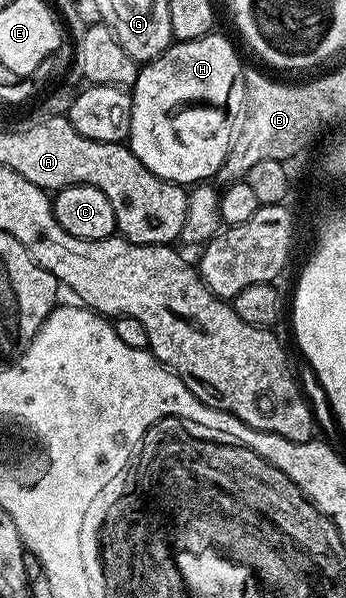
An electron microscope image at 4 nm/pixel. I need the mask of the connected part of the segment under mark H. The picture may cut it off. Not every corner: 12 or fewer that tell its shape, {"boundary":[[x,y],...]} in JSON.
{"boundary":[[219,33],[171,42],[130,91],[128,146],[156,177],[218,174],[245,104]]}

